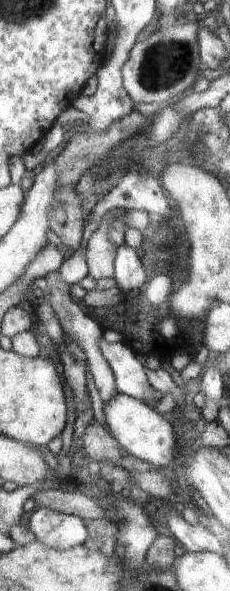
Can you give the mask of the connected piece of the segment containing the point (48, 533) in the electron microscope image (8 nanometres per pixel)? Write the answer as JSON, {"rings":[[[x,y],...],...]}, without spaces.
{"rings":[[[45,507],[39,508],[28,519],[31,530],[38,536],[38,541],[58,549],[85,546],[90,537],[87,520],[74,514]]]}

